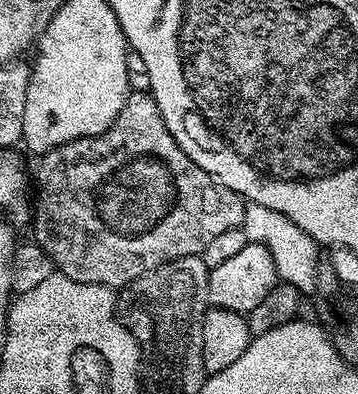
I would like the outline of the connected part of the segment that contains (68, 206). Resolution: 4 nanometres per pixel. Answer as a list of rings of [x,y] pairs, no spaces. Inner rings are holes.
[[[131,92],[126,97],[120,115],[100,135],[72,139],[63,145],[57,145],[52,151],[41,154],[38,161],[38,198],[32,201],[32,222],[34,221],[34,237],[36,244],[52,259],[57,272],[68,275],[76,283],[92,283],[93,285],[107,285],[115,291],[130,285],[146,273],[167,265],[181,257],[197,257],[202,254],[204,247],[216,239],[223,231],[239,228],[246,214],[247,202],[239,193],[233,193],[228,187],[221,185],[208,171],[204,171],[195,161],[176,143],[172,131],[164,123],[164,115],[160,115],[160,107],[155,103],[150,93]]]

